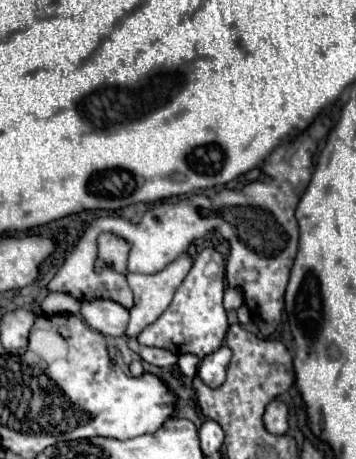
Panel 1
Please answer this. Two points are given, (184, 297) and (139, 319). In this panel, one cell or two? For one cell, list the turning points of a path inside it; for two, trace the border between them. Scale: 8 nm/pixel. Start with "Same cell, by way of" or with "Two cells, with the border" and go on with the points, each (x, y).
Two cells, with the border (137, 338), (148, 325), (155, 323), (158, 317), (164, 313), (172, 302), (174, 293), (176, 293), (182, 281), (186, 278)

